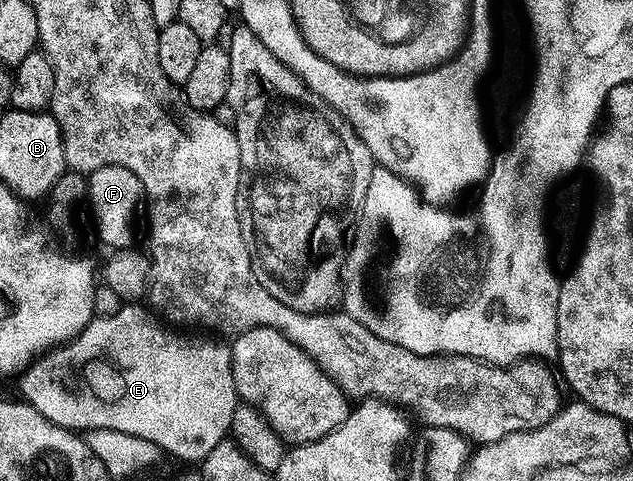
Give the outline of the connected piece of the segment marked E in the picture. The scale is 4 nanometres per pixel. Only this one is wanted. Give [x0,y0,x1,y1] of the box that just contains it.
[20,303,239,462]

